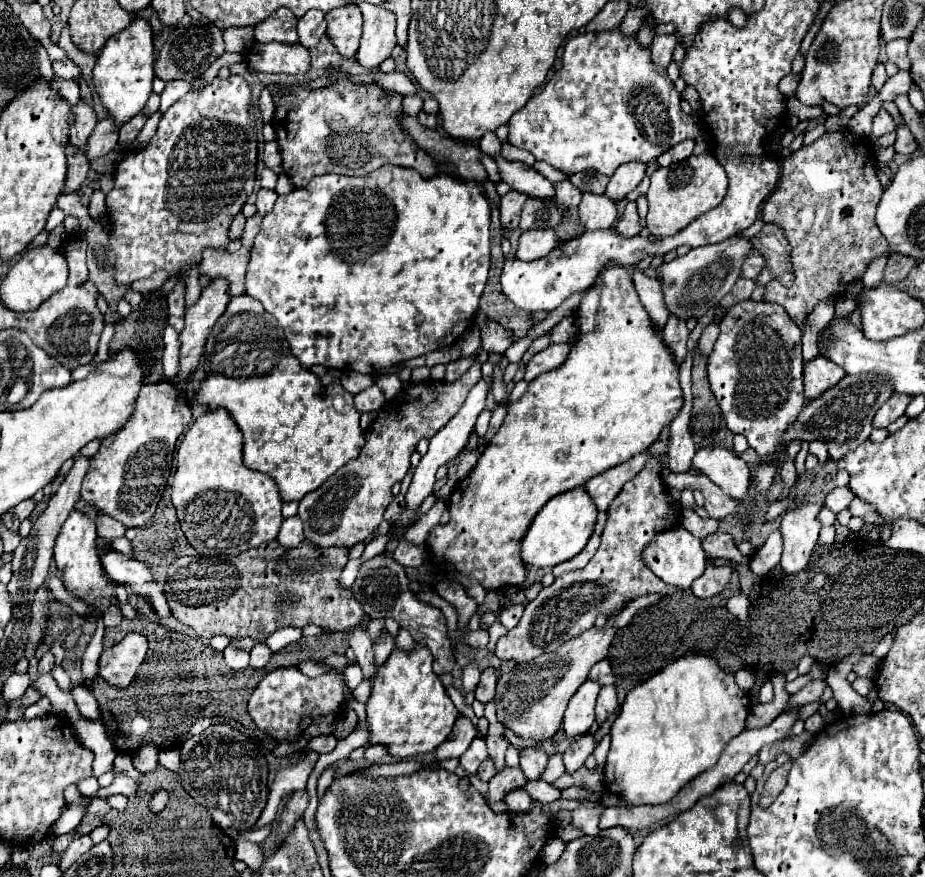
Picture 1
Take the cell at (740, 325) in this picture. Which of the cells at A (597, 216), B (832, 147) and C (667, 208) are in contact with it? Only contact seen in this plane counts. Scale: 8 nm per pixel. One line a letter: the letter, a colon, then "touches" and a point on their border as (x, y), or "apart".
A: apart
B: touches (785, 311)
C: apart

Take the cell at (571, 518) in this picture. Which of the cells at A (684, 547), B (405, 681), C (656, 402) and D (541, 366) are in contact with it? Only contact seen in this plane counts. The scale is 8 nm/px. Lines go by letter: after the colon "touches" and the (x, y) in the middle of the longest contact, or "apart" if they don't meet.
A: apart
B: apart
C: touches (537, 513)
D: apart

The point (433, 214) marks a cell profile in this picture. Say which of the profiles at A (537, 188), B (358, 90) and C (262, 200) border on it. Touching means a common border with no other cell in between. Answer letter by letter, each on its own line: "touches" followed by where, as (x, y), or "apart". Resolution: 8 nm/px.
A: apart
B: touches (409, 167)
C: touches (273, 207)

